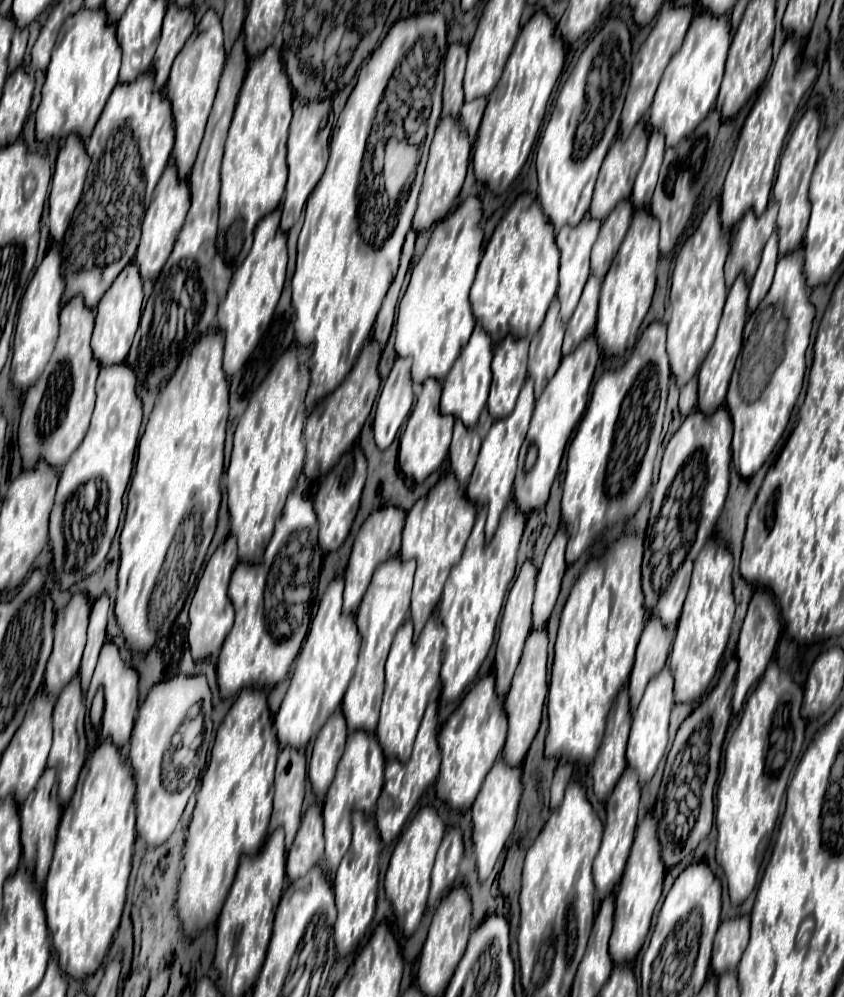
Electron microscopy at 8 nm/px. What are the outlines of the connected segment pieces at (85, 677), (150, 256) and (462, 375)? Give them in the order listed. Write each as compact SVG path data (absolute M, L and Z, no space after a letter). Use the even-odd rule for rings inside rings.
M102 593L90 609L90 621L88 621L88 641L82 655L80 665L80 679L82 679L82 691L86 693L92 671L96 667L96 659L100 653L100 647L106 639L106 615L108 615L108 593Z
M170 157L156 189L154 189L154 197L144 213L142 219L142 235L140 235L140 245L136 251L136 263L140 267L140 275L142 279L154 279L158 277L160 269L164 267L166 259L170 257L170 251L174 247L174 241L184 225L184 217L186 211L190 207L190 189L188 189L188 181L180 179L176 169L174 169L174 159Z
M476 323L470 341L462 347L458 361L454 361L450 373L446 375L446 381L442 381L442 399L440 399L442 413L458 417L464 425L476 425L480 411L486 407L486 397L492 381L490 361L492 361L492 339L488 333L482 333L482 329L478 329Z

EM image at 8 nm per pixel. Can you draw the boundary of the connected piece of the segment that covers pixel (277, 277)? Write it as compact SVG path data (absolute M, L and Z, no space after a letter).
M280 209L268 213L254 231L254 245L242 265L234 271L228 295L218 309L218 327L226 337L224 371L234 375L250 357L262 332L270 324L286 279L286 239L280 231Z

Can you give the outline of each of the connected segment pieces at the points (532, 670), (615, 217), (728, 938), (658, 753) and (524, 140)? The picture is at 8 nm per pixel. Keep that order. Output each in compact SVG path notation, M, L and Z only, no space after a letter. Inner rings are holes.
M532 629L530 637L526 637L526 645L522 651L522 661L518 663L518 669L514 671L514 681L510 685L510 691L506 695L504 707L508 713L508 737L504 745L504 759L508 765L520 765L528 753L528 747L538 731L540 717L542 717L542 705L546 701L548 685L546 685L546 647L548 647L548 635L546 629Z
M628 199L620 201L600 227L600 235L598 235L598 241L594 243L592 259L590 259L592 271L600 279L606 275L606 271L608 271L608 267L610 267L610 263L612 263L612 259L614 259L614 255L616 255L616 251L628 231L632 213L634 213L632 203Z
M750 915L724 919L716 931L712 949L712 969L716 975L736 969L750 937Z
M664 665L660 669L660 673L656 673L648 681L642 701L638 703L638 709L632 713L632 727L630 727L628 747L626 747L626 759L628 759L628 765L634 767L634 771L638 773L642 783L650 781L650 777L654 775L654 771L666 751L666 745L668 745L668 719L670 719L670 709L674 703L672 685L674 685L674 679L670 677L668 665Z
M540 9L522 27L518 41L514 43L514 49L506 61L506 69L502 71L496 89L488 97L484 119L478 131L472 163L476 179L486 183L490 191L506 191L526 163L532 145L538 139L538 131L546 115L546 105L556 87L562 65L564 45L562 37L556 35L556 21L548 17L544 9Z

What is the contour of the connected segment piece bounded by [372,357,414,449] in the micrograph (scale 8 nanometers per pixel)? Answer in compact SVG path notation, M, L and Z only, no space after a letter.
M396 357L394 367L376 403L376 415L372 427L378 449L386 449L394 441L402 421L412 409L412 403L414 403L414 393L410 381L410 361L402 361L402 357Z

